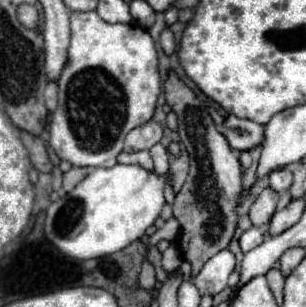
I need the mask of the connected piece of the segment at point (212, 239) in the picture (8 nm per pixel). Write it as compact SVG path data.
M174 70L168 72L164 82L164 96L178 116L178 134L190 154L190 172L182 190L176 194L172 212L182 226L178 250L192 264L192 276L196 276L208 258L228 248L234 236L236 200L242 192L242 172L238 154L228 146L224 134L214 126L206 102L200 100L196 92L176 76Z

